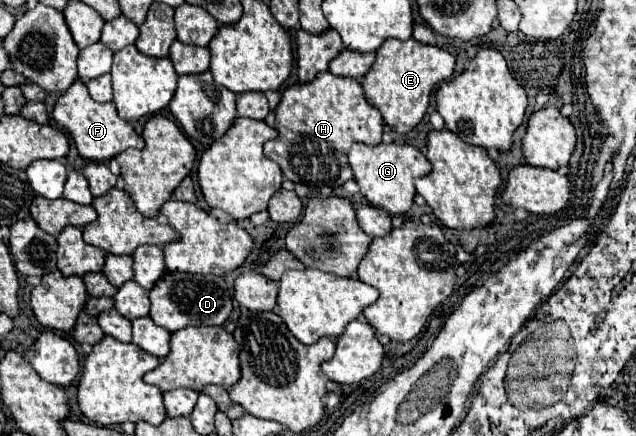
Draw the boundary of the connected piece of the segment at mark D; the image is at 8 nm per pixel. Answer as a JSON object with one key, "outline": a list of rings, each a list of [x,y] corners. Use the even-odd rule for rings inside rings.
{"outline":[[[166,273],[158,285],[150,291],[150,319],[170,333],[188,325],[222,325],[232,313],[232,297],[226,281],[216,275],[192,275],[192,273]]]}

